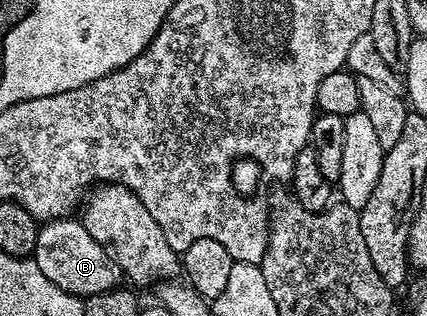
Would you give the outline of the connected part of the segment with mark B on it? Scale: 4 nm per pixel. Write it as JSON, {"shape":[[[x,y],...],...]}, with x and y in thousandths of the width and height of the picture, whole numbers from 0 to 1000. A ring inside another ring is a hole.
{"shape":[[[143,690],[96,706],[84,728],[80,820],[89,854],[145,918],[190,943],[239,930],[283,896],[286,864],[272,820],[251,797],[201,728],[194,703],[178,690]]]}

